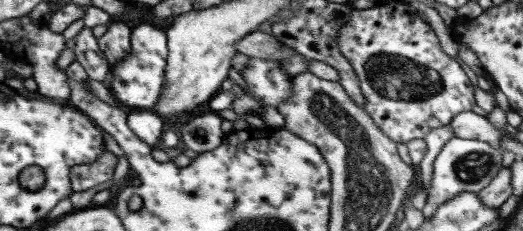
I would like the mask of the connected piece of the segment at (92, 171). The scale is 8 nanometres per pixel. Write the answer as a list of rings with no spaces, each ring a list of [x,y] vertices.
[[[104,150],[97,159],[89,164],[73,165],[69,169],[69,185],[74,191],[84,191],[111,179],[117,157]]]

